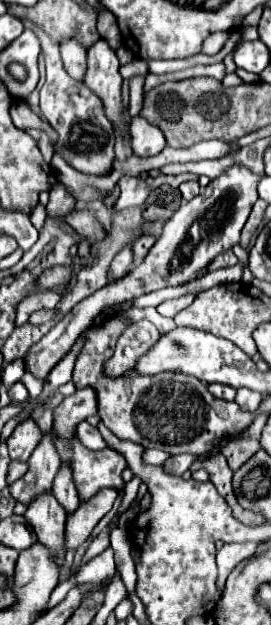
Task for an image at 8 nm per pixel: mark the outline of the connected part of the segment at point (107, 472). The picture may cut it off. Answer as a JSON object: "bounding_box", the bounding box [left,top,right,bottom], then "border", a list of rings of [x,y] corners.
{"bounding_box":[53,430,127,502],"border":[[[53,430],[53,444],[55,444],[55,450],[57,450],[61,462],[69,462],[69,466],[71,466],[71,470],[73,470],[75,488],[77,488],[77,494],[79,494],[79,500],[81,500],[81,502],[87,502],[87,500],[89,500],[93,494],[97,494],[101,488],[113,488],[113,490],[117,490],[117,492],[123,492],[125,482],[123,482],[121,474],[123,474],[123,470],[127,468],[127,462],[125,462],[125,458],[123,458],[121,454],[113,452],[111,448],[103,448],[103,450],[93,452],[93,450],[85,448],[85,446],[79,442],[77,434],[73,436],[73,440],[63,440],[63,438],[57,436],[55,430]]]}

